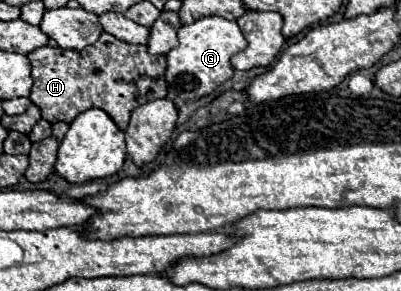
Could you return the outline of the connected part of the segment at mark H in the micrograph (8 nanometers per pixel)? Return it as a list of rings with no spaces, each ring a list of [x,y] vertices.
[[[103,32],[99,40],[83,50],[63,50],[57,46],[41,46],[27,54],[33,70],[31,102],[41,108],[41,116],[47,122],[73,122],[77,114],[89,108],[105,110],[115,124],[125,130],[131,110],[143,102],[165,98],[167,60],[161,54],[149,54],[147,46],[135,46]]]

